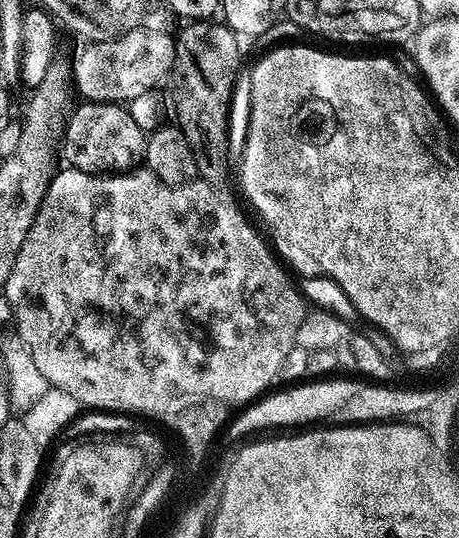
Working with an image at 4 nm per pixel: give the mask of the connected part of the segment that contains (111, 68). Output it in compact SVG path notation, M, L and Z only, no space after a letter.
M137 29L113 41L86 45L74 68L71 78L76 93L92 102L129 104L137 96L152 93L155 86L170 75L175 62L175 38L168 31L149 32Z

